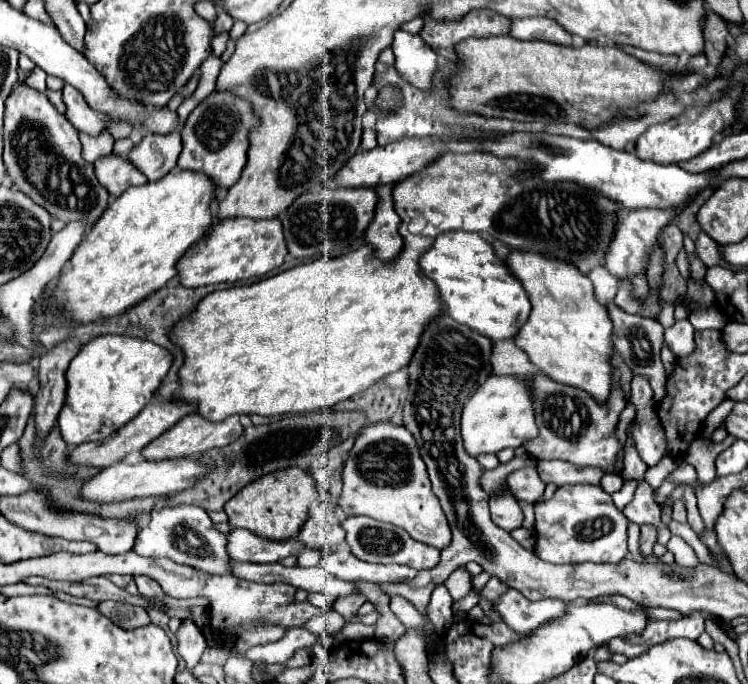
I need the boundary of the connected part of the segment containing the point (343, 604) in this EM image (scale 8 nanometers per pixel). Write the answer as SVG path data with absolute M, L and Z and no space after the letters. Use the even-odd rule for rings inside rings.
M352 593L352 595L348 595L348 597L336 599L336 601L334 601L334 609L336 609L342 617L346 617L346 619L350 621L350 619L354 619L356 611L360 609L360 605L366 603L366 601L368 601L368 599L366 599L362 593Z

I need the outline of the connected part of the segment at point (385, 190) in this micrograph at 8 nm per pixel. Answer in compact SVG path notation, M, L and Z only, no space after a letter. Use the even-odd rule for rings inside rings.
M394 185L376 189L378 205L376 205L374 219L366 229L366 243L372 245L372 249L376 251L376 257L384 261L392 261L402 251L402 245L404 245L398 233L400 217L394 211L392 189Z

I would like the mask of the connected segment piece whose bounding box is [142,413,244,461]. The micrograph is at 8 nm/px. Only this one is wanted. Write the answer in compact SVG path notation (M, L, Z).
M186 415L184 419L180 419L174 427L170 427L166 433L162 433L158 439L154 439L148 447L142 449L144 457L148 461L160 461L160 459L174 459L174 457L190 457L190 455L202 455L208 449L214 447L226 447L232 441L236 441L242 435L244 427L240 425L238 415L230 415L224 421L208 421L202 415Z

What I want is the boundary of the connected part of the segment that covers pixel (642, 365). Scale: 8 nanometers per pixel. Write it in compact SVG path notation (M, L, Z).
M612 305L608 309L608 315L610 315L612 323L614 323L614 335L612 335L614 349L622 349L624 361L628 363L628 367L634 373L648 375L654 393L654 401L658 405L666 395L666 373L664 373L662 361L660 361L660 351L662 351L662 345L664 345L662 325L658 321L654 321L654 319L646 319L646 317L640 317L640 315L628 315L628 313L620 311L616 305Z

